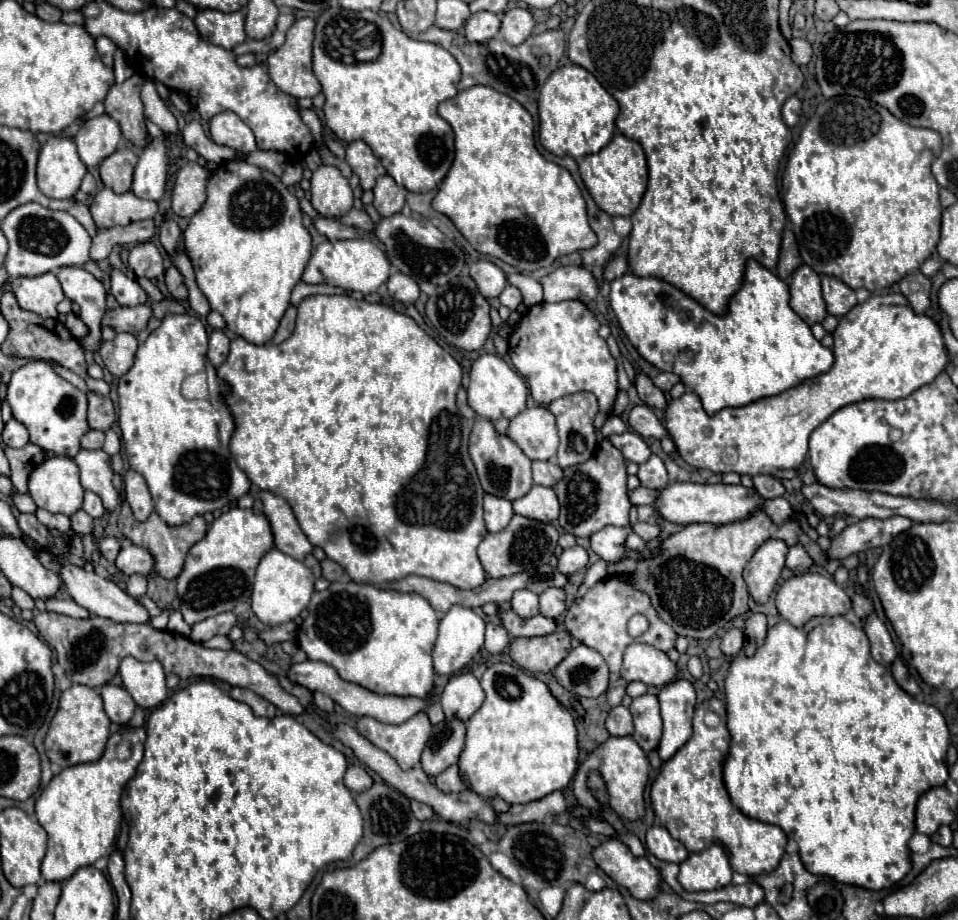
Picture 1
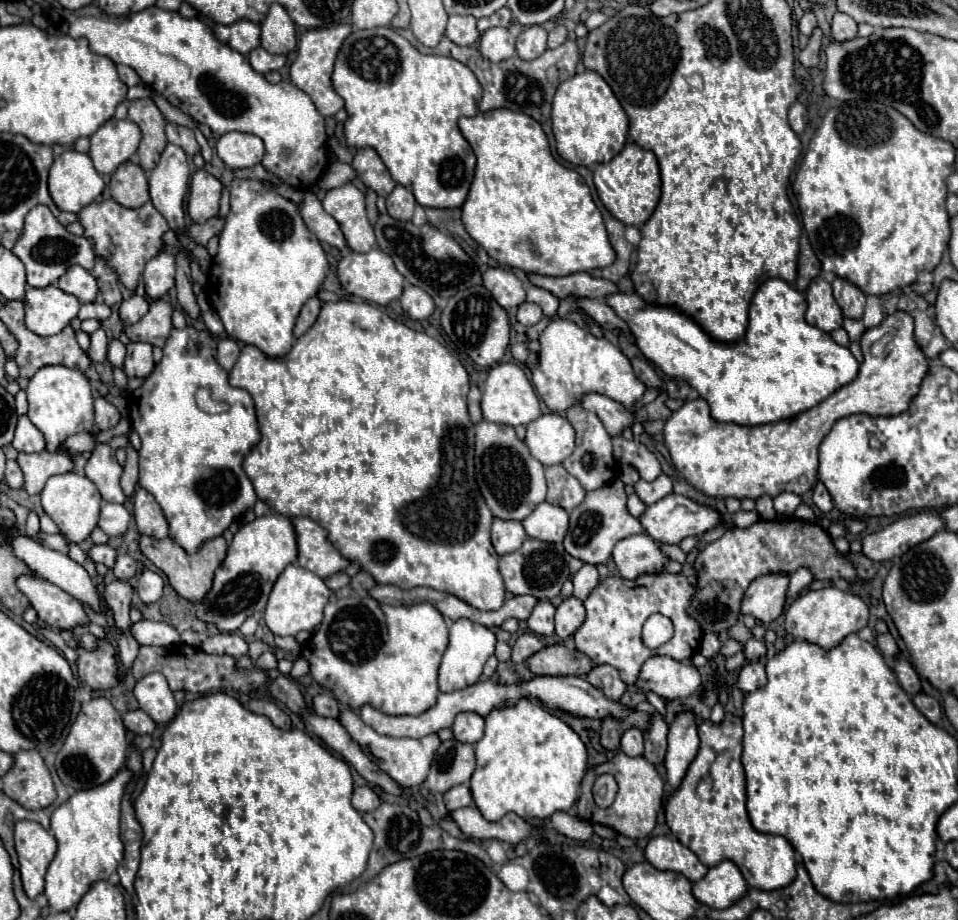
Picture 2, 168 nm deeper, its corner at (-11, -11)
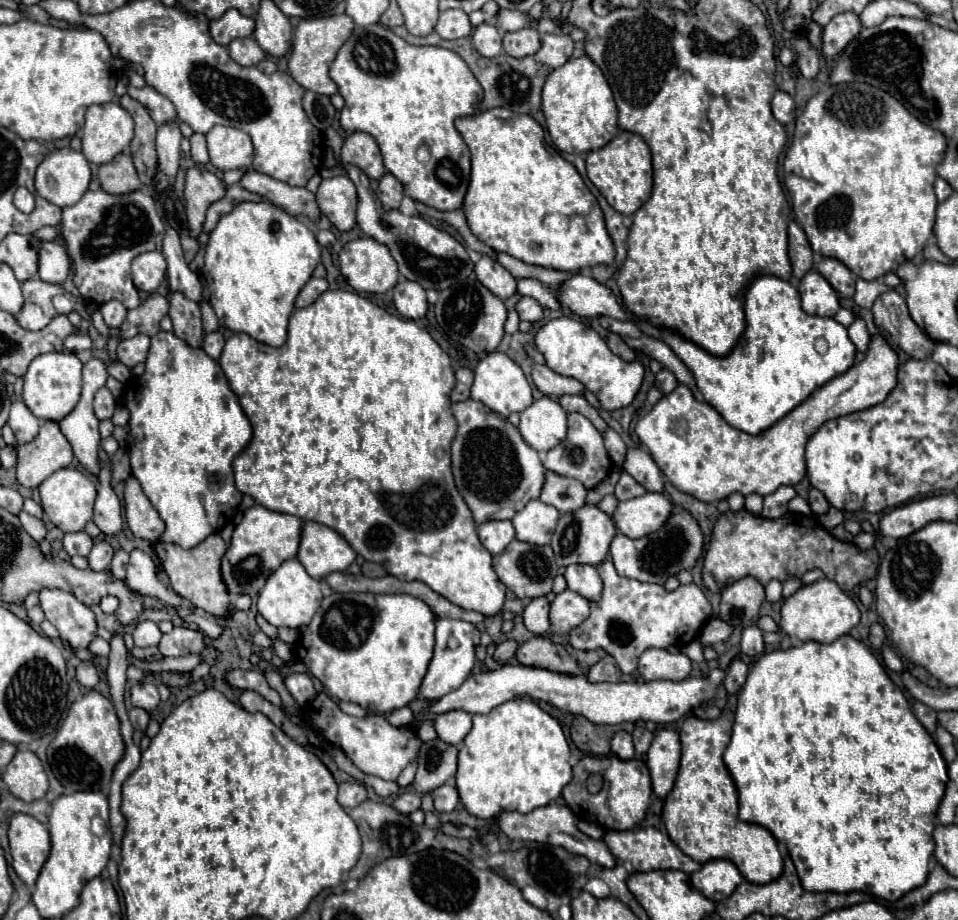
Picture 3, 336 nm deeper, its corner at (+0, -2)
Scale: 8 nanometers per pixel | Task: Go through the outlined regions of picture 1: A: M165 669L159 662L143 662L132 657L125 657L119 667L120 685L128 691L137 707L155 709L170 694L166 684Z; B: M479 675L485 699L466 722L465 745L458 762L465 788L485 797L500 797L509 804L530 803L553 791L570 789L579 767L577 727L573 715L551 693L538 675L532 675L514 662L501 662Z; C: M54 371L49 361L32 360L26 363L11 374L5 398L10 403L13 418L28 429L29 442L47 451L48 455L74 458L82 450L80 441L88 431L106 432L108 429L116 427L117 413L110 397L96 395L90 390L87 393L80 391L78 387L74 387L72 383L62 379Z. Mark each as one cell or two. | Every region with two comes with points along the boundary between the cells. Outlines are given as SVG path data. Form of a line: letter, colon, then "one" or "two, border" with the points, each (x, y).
A: one
B: one
C: two, border (87, 393), (86, 418), (91, 429)

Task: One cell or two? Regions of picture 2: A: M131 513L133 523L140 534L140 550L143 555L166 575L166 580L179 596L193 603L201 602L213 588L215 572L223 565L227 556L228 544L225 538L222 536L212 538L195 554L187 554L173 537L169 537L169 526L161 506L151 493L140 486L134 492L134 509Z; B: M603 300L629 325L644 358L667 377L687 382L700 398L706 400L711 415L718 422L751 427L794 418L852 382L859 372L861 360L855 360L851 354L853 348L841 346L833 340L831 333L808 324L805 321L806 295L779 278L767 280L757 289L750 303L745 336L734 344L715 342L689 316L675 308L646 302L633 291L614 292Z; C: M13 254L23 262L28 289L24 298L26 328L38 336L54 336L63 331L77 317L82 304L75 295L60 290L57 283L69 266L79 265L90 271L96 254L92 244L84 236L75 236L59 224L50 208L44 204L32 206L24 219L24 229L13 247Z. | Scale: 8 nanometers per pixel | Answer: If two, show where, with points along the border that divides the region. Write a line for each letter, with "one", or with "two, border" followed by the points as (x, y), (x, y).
A: two, border (140, 535), (147, 535), (156, 539), (168, 537)
B: one
C: two, border (56, 284), (49, 284), (44, 287), (28, 287)

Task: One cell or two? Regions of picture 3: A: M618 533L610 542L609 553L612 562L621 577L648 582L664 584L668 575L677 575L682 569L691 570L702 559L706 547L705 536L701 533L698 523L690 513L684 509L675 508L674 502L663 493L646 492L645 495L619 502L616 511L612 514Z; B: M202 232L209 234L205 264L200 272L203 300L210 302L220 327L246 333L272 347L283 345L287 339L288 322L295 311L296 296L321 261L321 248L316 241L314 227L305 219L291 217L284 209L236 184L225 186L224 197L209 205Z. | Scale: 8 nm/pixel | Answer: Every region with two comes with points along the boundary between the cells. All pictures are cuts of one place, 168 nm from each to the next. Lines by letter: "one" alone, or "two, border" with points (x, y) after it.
A: two, border (674, 507), (669, 517), (659, 528), (644, 536), (632, 538), (618, 532)
B: two, border (262, 200), (242, 200), (217, 220), (209, 234)

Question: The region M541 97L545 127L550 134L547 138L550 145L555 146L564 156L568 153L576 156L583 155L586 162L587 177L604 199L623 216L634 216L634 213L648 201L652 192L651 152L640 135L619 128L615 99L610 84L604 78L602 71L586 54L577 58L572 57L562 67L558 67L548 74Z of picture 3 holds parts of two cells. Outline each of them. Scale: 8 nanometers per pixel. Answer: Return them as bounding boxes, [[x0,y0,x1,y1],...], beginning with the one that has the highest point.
[[542,54,619,155],[584,129,653,216]]

